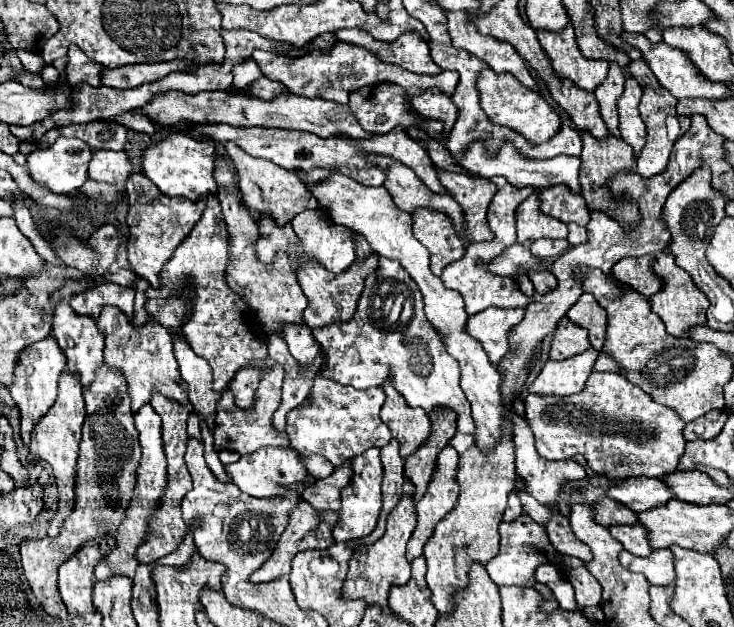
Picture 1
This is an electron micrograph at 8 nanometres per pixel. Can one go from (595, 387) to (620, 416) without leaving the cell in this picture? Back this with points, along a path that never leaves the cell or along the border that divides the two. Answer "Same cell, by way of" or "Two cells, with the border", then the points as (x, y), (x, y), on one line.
Same cell, by way of (612, 402)

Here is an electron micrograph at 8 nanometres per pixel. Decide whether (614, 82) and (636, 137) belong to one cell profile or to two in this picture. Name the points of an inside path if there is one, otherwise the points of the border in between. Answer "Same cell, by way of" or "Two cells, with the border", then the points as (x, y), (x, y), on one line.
Two cells, with the border (620, 137), (617, 102), (622, 93), (624, 93), (627, 77)

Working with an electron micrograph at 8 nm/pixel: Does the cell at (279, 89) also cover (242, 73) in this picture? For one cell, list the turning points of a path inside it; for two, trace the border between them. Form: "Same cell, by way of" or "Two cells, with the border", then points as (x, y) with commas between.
Two cells, with the border (244, 92), (245, 90), (248, 90), (250, 87), (252, 87), (252, 85), (258, 79), (260, 79), (260, 77), (263, 76)

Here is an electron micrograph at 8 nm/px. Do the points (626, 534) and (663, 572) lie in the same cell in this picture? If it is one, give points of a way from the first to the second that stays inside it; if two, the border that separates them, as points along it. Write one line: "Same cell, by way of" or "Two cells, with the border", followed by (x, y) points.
Two cells, with the border (623, 550), (629, 551), (634, 555), (639, 555), (640, 557), (650, 555), (650, 553), (653, 550)

